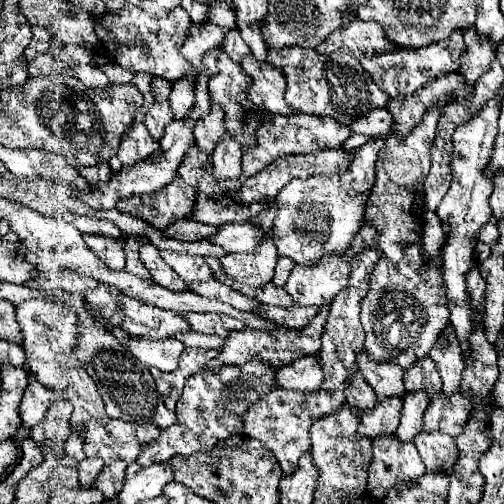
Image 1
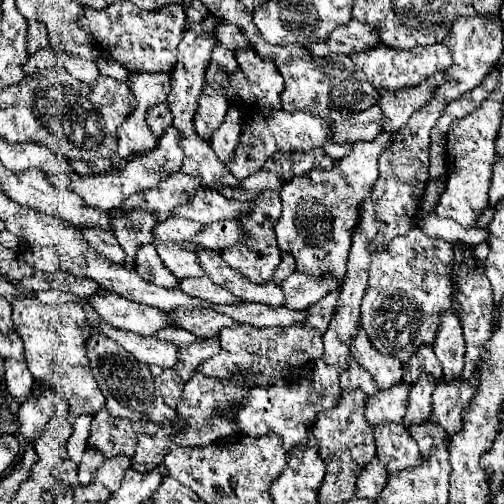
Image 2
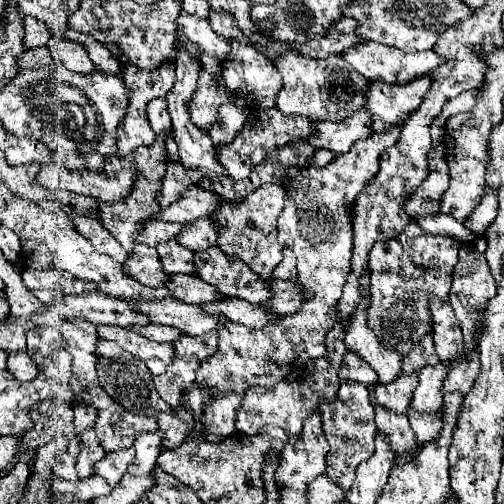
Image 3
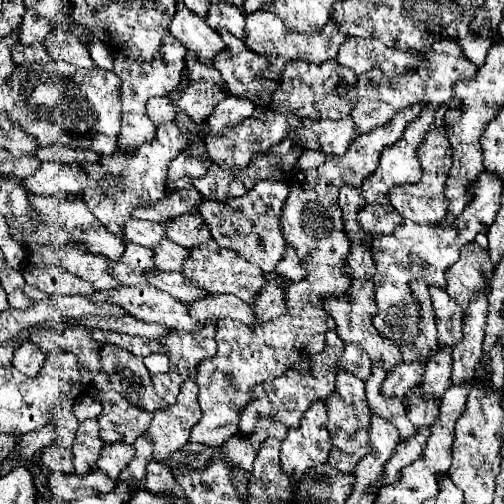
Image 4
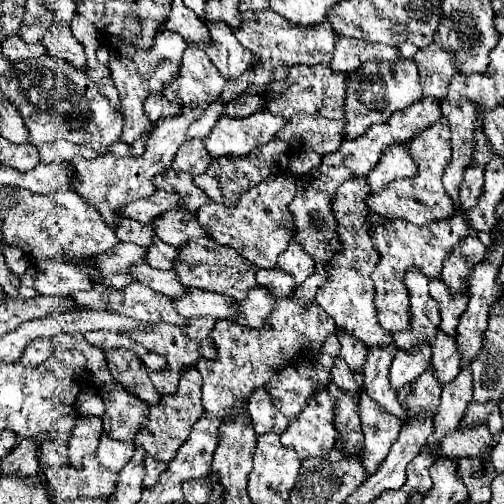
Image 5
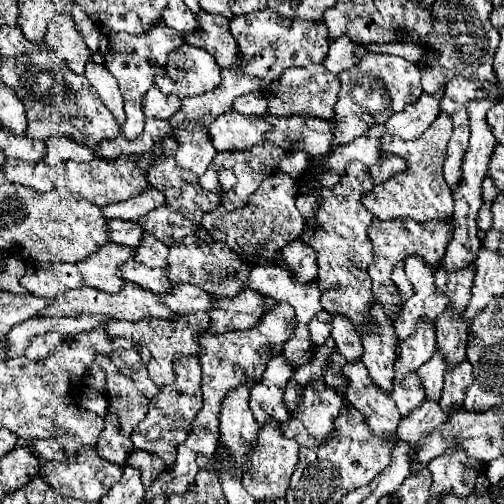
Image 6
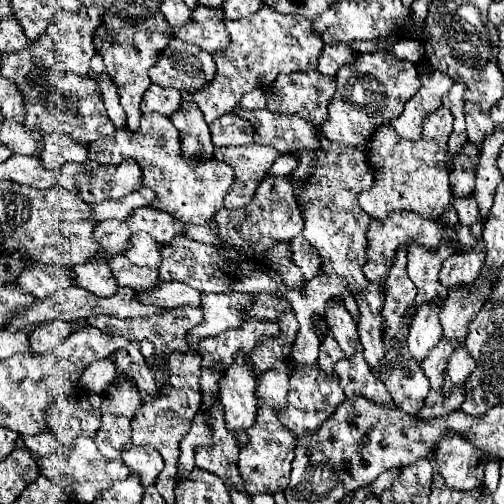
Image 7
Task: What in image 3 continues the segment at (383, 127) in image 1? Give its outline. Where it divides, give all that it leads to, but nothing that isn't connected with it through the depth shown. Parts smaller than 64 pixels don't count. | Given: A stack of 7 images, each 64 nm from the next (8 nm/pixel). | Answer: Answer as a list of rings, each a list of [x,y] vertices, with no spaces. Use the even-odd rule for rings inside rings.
[[[364,108],[340,122],[316,120],[314,136],[310,136],[306,142],[312,148],[324,148],[336,154],[346,154],[356,140],[368,138],[372,134],[372,130],[368,128],[368,120],[370,114]]]

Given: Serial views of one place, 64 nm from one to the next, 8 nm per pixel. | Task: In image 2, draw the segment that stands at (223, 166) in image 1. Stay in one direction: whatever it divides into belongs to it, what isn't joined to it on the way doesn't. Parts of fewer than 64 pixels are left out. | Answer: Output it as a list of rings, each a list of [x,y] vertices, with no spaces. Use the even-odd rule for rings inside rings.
[[[236,106],[228,108],[222,128],[218,128],[212,134],[212,148],[216,150],[216,156],[222,162],[228,162],[228,156],[232,156],[240,136],[240,110]]]

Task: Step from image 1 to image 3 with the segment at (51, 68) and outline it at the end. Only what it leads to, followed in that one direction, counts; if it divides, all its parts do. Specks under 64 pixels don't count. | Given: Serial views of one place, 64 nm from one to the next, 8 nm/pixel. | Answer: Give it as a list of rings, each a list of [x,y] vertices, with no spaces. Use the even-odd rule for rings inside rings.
[[[46,46],[24,50],[24,54],[18,58],[18,70],[20,68],[48,68],[50,64],[54,64],[54,60]]]

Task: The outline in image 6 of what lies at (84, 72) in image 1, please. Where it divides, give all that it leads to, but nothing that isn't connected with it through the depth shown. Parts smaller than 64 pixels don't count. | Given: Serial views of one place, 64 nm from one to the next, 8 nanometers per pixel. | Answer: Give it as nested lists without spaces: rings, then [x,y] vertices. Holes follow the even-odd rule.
[[[58,12],[56,18],[48,24],[44,40],[64,58],[68,68],[76,74],[84,74],[84,66],[90,60],[92,52],[80,36],[72,14]]]

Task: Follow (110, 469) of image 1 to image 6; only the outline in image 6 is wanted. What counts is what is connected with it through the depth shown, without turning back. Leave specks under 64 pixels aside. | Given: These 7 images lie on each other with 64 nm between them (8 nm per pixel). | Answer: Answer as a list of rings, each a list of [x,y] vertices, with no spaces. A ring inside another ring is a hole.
[[[110,410],[106,412],[104,430],[98,436],[96,450],[104,460],[114,464],[126,464],[128,454],[132,452],[132,440],[120,432],[120,418]]]

